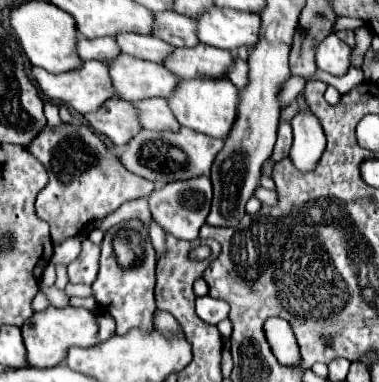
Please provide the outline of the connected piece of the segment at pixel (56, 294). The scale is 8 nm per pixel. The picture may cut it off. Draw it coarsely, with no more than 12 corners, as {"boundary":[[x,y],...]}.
{"boundary":[[42,287],[54,307],[66,307],[68,295],[56,287]]}

